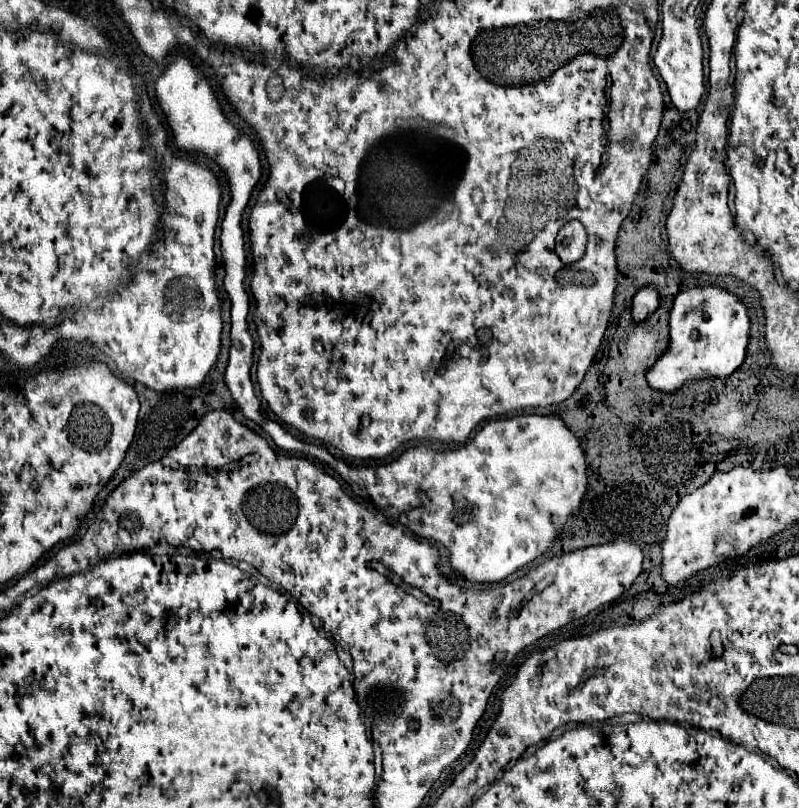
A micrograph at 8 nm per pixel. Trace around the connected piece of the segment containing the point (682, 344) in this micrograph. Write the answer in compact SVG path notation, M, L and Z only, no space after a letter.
M712 286L680 292L670 310L670 344L666 354L646 370L648 386L670 394L702 378L730 376L746 358L748 330L748 310L736 296Z

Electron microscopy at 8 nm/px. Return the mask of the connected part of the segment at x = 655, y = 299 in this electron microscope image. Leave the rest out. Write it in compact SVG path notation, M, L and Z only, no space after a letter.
M646 286L642 290L638 290L638 294L632 300L632 316L634 320L646 320L660 304L660 296L658 290L654 286Z

